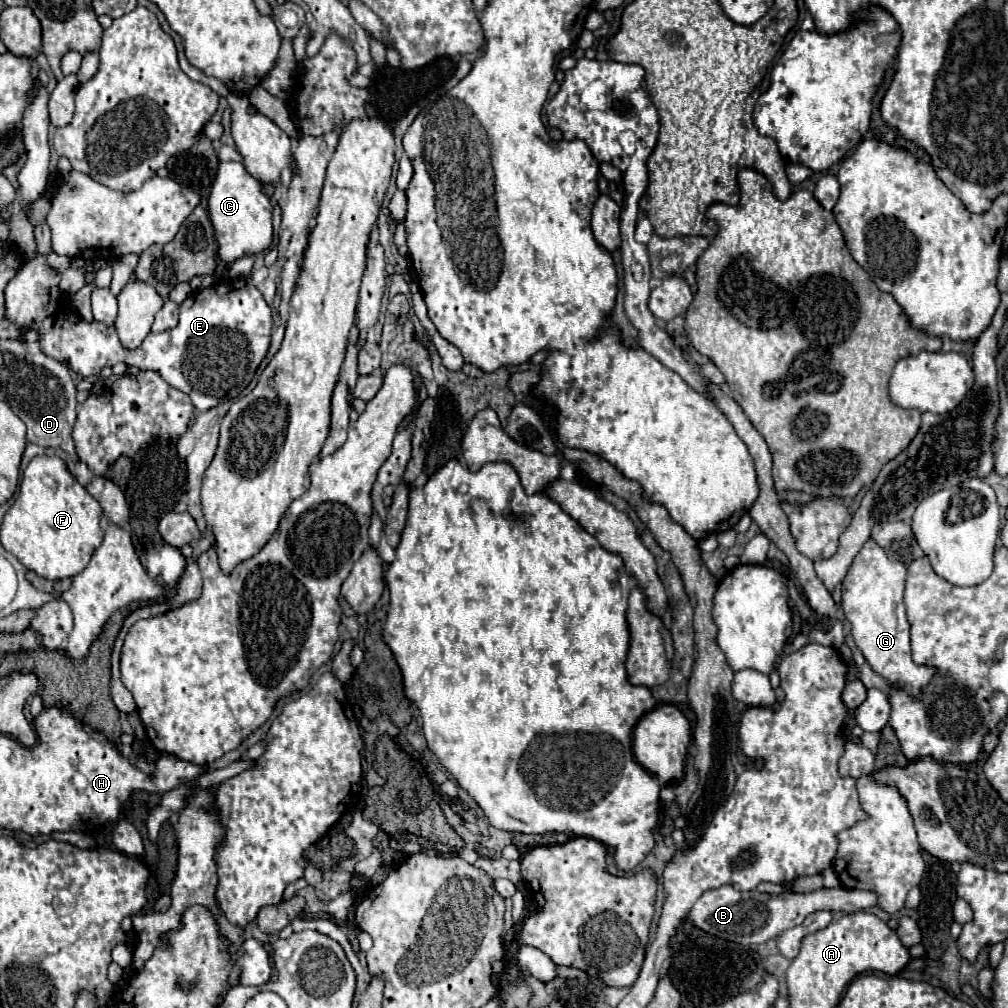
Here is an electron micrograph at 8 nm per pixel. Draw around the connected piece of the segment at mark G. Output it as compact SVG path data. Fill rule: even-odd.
M869 540L861 554L857 554L849 574L843 580L843 612L851 622L853 640L863 652L871 668L881 674L891 686L897 686L909 692L913 698L921 694L921 688L929 684L935 670L929 666L917 666L911 660L911 642L909 642L909 622L905 618L903 590L905 590L907 566L893 562L887 554Z

